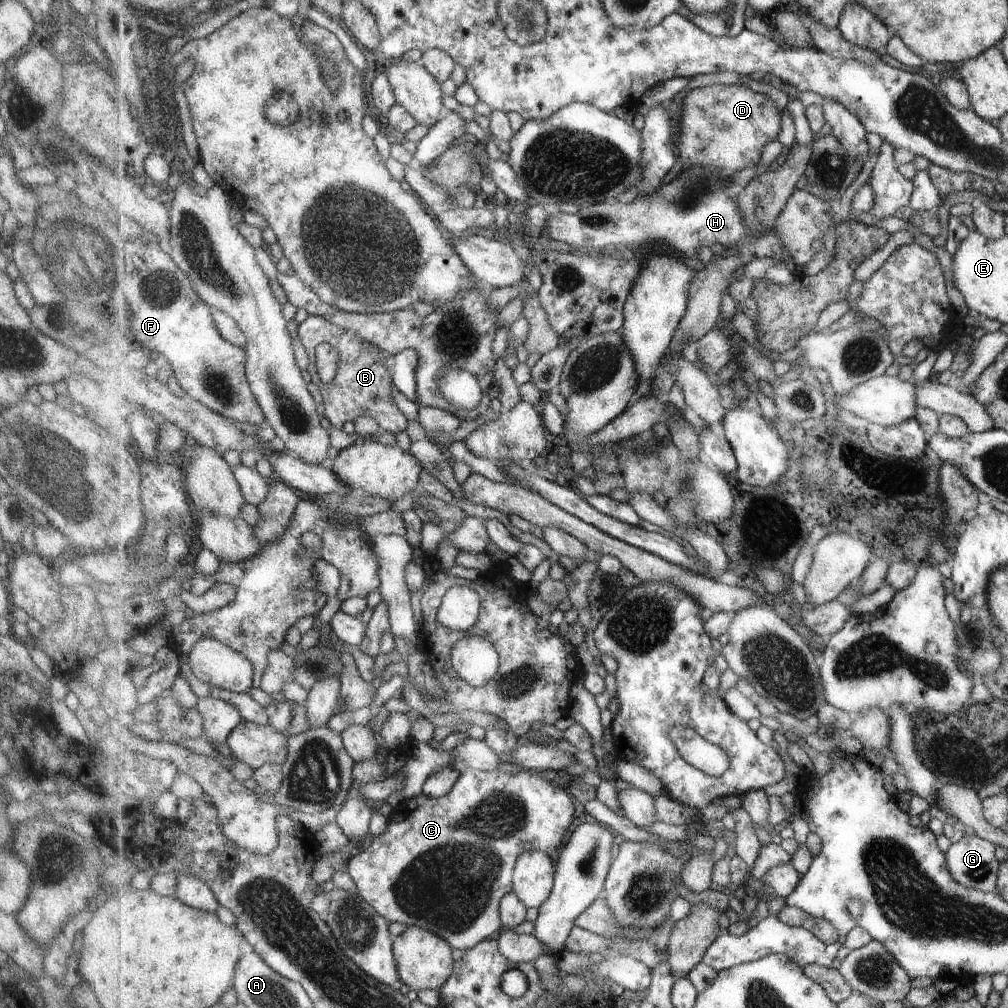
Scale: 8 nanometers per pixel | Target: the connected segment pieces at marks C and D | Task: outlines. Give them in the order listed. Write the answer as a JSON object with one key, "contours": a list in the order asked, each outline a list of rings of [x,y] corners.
{"contours":[[[[523,768],[516,772],[515,770],[513,772],[503,772],[503,770],[466,771],[461,774],[462,776],[457,784],[455,784],[453,790],[446,796],[436,798],[423,794],[413,799],[406,799],[404,804],[399,806],[399,809],[393,810],[388,816],[390,824],[387,832],[383,836],[373,838],[368,849],[357,851],[351,860],[348,874],[356,883],[360,898],[365,899],[367,904],[370,904],[381,916],[384,916],[390,922],[401,922],[401,924],[405,924],[407,927],[417,926],[429,930],[429,932],[435,932],[441,938],[448,941],[453,948],[468,951],[475,948],[481,941],[495,936],[497,931],[501,932],[504,928],[501,920],[500,904],[505,896],[513,890],[514,868],[521,854],[527,852],[527,850],[541,850],[541,852],[545,852],[549,856],[558,853],[563,848],[565,840],[568,839],[569,828],[571,828],[571,824],[575,820],[575,814],[577,814],[577,806],[575,806],[576,798],[568,792],[564,784],[557,783],[555,780],[545,780],[543,776]]],[[[741,84],[713,85],[691,89],[677,99],[679,138],[677,154],[682,170],[689,168],[711,168],[719,170],[723,176],[731,175],[748,167],[755,167],[761,160],[763,146],[777,141],[781,132],[781,110],[767,94],[754,92]]]]}

